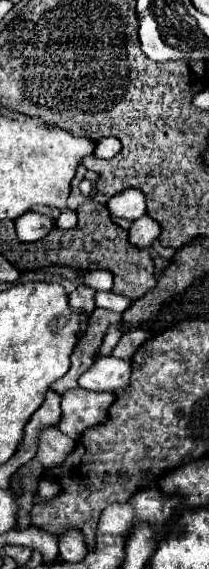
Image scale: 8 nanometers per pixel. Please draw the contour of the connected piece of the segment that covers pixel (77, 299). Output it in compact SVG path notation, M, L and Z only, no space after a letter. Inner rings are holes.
M79 285L71 295L69 295L69 305L75 311L83 311L83 313L91 313L95 309L95 289L87 287L87 285Z

